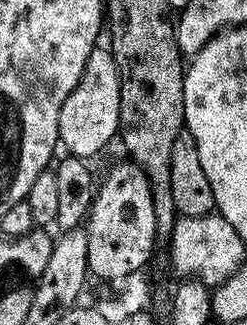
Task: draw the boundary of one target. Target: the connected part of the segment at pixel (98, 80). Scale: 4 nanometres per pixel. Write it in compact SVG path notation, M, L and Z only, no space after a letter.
M97 47L89 55L77 87L73 87L69 99L65 99L65 103L59 108L59 145L67 148L66 152L73 157L92 159L91 157L97 156L114 137L116 140L120 132L120 99L117 63L110 48Z

